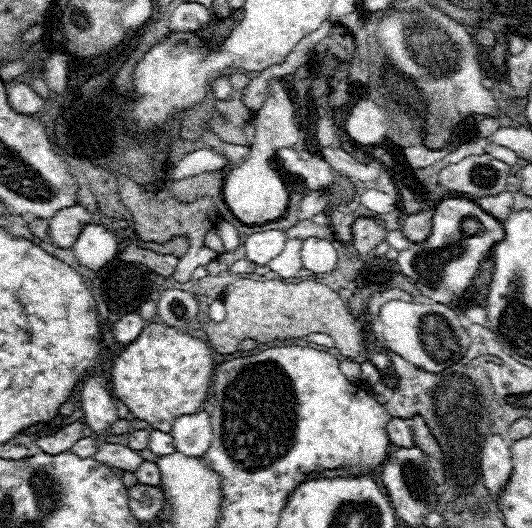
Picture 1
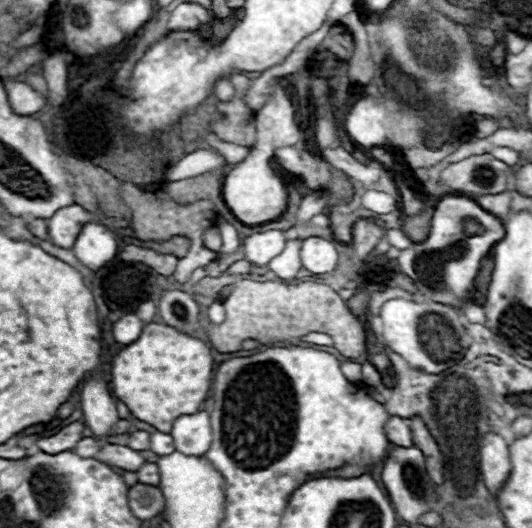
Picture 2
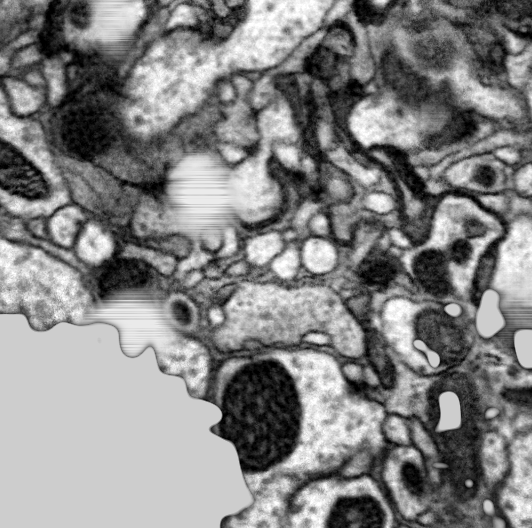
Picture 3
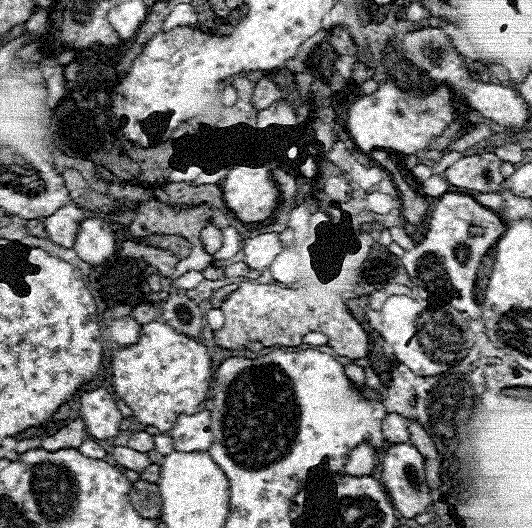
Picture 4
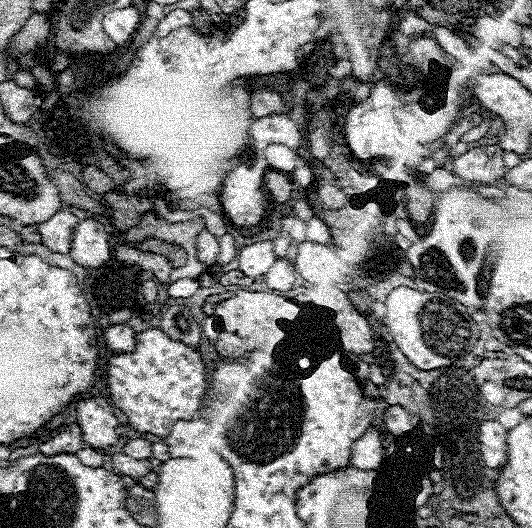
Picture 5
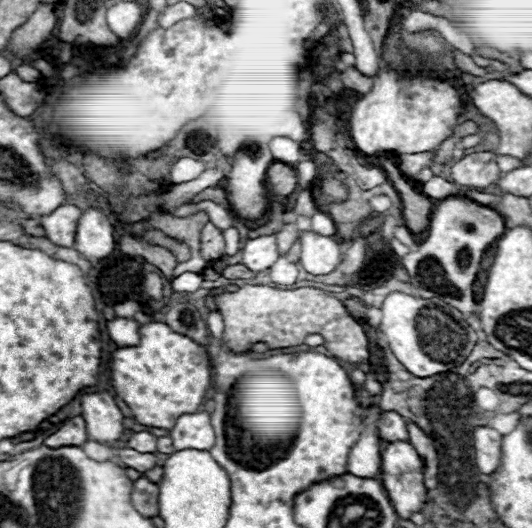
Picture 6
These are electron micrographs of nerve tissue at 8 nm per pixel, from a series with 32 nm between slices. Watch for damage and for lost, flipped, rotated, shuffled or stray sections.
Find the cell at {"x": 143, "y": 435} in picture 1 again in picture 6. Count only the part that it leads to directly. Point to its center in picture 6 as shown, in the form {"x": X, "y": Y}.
{"x": 142, "y": 441}

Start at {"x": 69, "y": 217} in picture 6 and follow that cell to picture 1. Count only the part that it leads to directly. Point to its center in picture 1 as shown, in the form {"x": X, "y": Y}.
{"x": 66, "y": 228}

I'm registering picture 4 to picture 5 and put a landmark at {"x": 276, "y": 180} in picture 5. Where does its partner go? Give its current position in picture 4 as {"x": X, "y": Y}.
{"x": 280, "y": 173}

